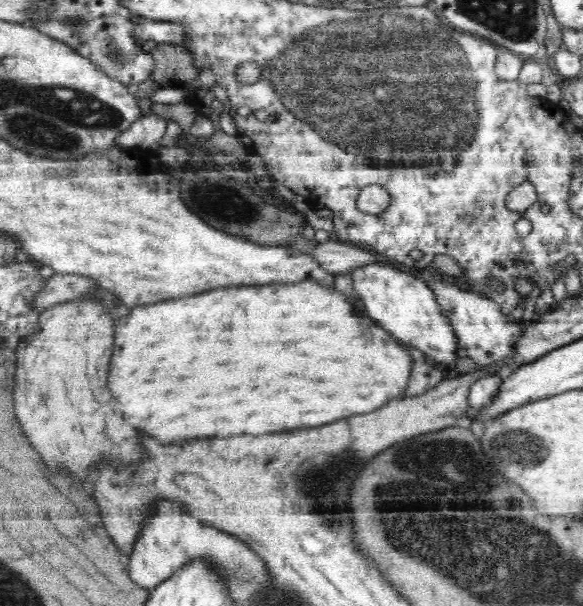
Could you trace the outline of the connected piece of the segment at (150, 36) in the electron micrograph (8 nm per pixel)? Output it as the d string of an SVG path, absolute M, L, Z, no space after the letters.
M143 18L141 23L135 26L135 42L146 52L151 53L161 43L183 45L184 29L178 23L166 23L152 21Z

